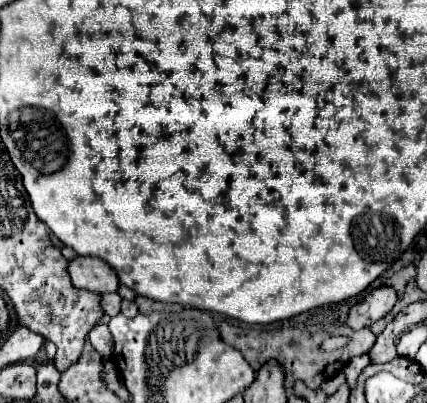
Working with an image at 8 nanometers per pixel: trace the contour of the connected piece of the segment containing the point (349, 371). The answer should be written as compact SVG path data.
M364 353L364 355L360 355L360 357L354 357L352 361L348 361L348 365L344 367L344 375L346 375L346 381L348 381L350 387L356 385L356 379L358 379L360 371L362 371L368 363L370 363L368 353Z

